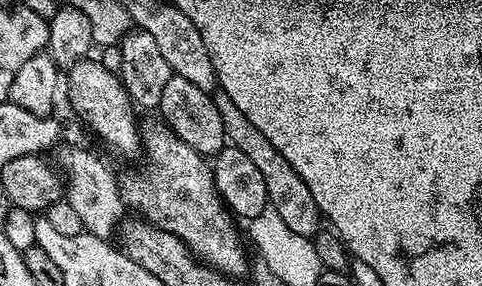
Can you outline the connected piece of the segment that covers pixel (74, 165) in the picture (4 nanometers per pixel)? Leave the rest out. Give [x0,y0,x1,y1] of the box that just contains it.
[55,147,125,240]

